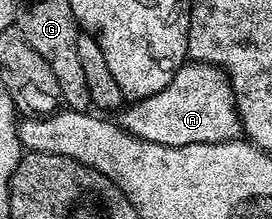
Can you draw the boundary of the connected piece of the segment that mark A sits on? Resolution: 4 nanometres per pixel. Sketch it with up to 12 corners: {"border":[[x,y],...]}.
{"border":[[189,60],[118,113],[166,147],[222,143],[242,126],[228,77]]}

